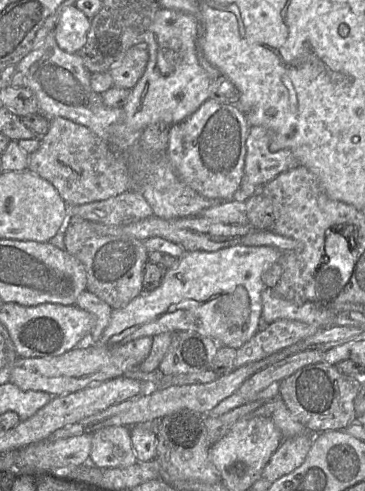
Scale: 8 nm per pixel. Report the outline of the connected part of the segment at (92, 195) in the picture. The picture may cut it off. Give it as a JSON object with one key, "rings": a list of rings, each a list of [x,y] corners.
{"rings":[[[63,117],[50,118],[49,130],[41,137],[40,147],[29,155],[28,169],[49,181],[68,206],[106,200],[130,189],[128,166],[123,155],[89,128]]]}

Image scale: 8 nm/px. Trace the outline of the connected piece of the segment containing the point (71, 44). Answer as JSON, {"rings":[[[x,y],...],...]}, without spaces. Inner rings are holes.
{"rings":[[[75,5],[67,6],[61,12],[54,28],[58,46],[74,54],[84,46],[91,20]]]}

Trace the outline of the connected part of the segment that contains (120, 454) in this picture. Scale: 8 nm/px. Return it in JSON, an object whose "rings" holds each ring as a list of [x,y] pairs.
{"rings":[[[108,426],[91,434],[89,463],[100,468],[125,468],[137,462],[129,427]]]}

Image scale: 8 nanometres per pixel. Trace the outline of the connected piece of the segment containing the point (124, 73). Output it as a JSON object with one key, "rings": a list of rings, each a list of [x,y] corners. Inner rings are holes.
{"rings":[[[145,42],[129,48],[123,59],[108,70],[113,85],[131,90],[143,76],[148,60],[149,53]]]}

